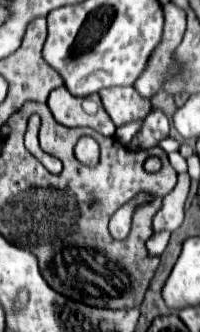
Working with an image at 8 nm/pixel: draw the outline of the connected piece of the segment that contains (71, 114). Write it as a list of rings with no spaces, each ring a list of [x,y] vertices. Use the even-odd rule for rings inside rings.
[[[61,86],[49,94],[47,106],[51,108],[53,118],[63,126],[89,126],[103,136],[115,134],[115,124],[101,106],[99,94],[77,98],[65,86]]]

